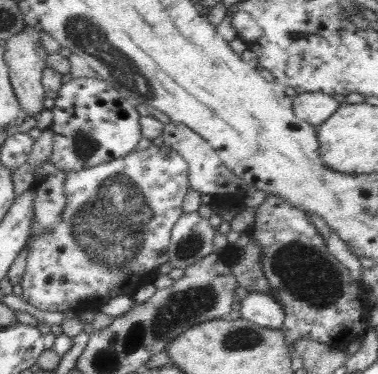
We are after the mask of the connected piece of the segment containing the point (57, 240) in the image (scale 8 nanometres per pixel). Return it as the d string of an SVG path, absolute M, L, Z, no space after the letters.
M151 144L146 150L134 149L132 152L124 155L124 157L117 157L116 159L98 164L92 168L83 168L76 172L67 172L66 179L64 179L66 186L66 208L62 212L62 220L52 227L50 234L34 235L29 238L27 242L27 259L26 270L20 280L20 285L17 292L22 300L32 304L40 310L50 310L52 312L64 312L64 310L81 311L98 310L102 304L110 302L112 298L120 296L120 294L133 295L137 289L146 283L147 276L156 271L161 264L169 261L169 242L171 241L171 231L180 220L183 214L182 201L189 187L189 167L182 159L180 154L173 149L163 146L154 146Z

